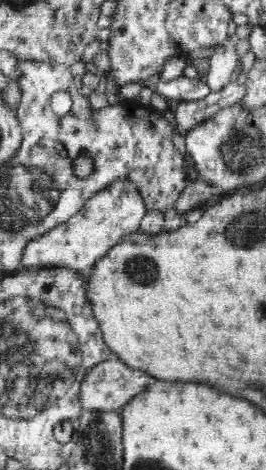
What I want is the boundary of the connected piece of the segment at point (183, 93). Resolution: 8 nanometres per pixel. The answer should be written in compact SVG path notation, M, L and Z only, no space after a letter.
M182 75L171 81L159 80L153 90L167 99L172 105L181 101L195 101L207 97L209 90L205 81L187 78Z

